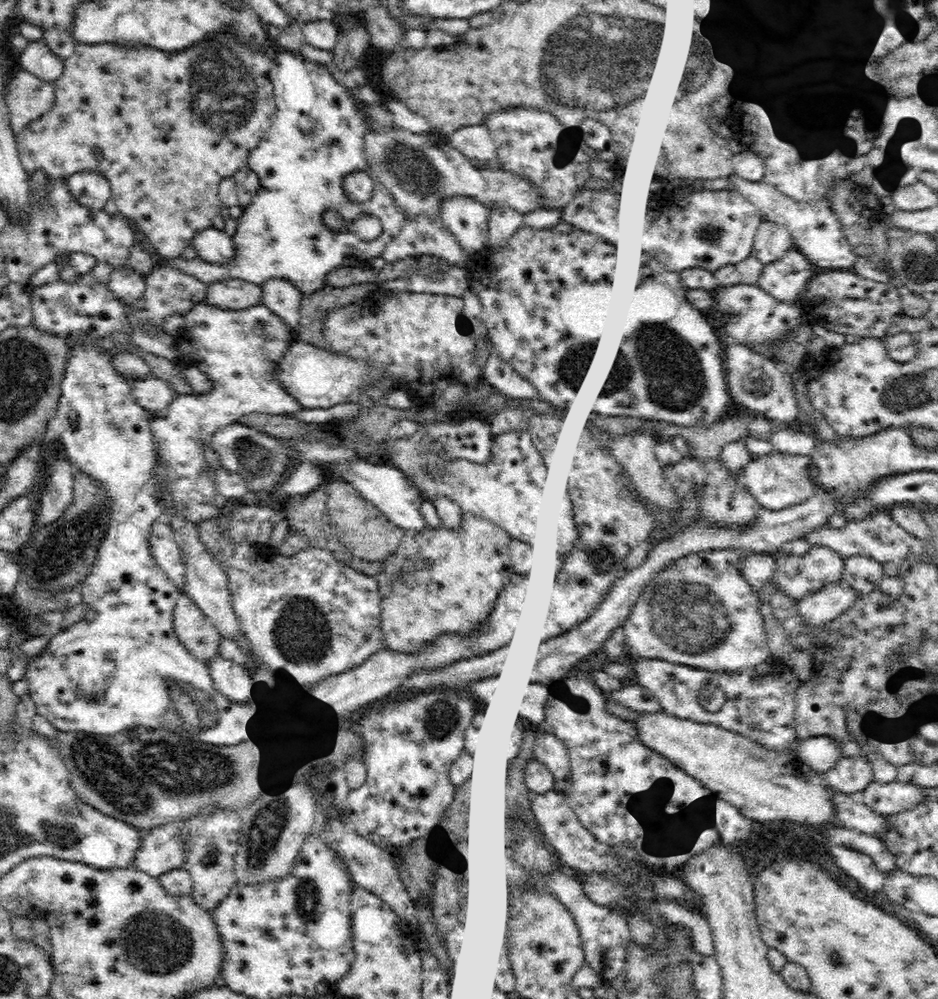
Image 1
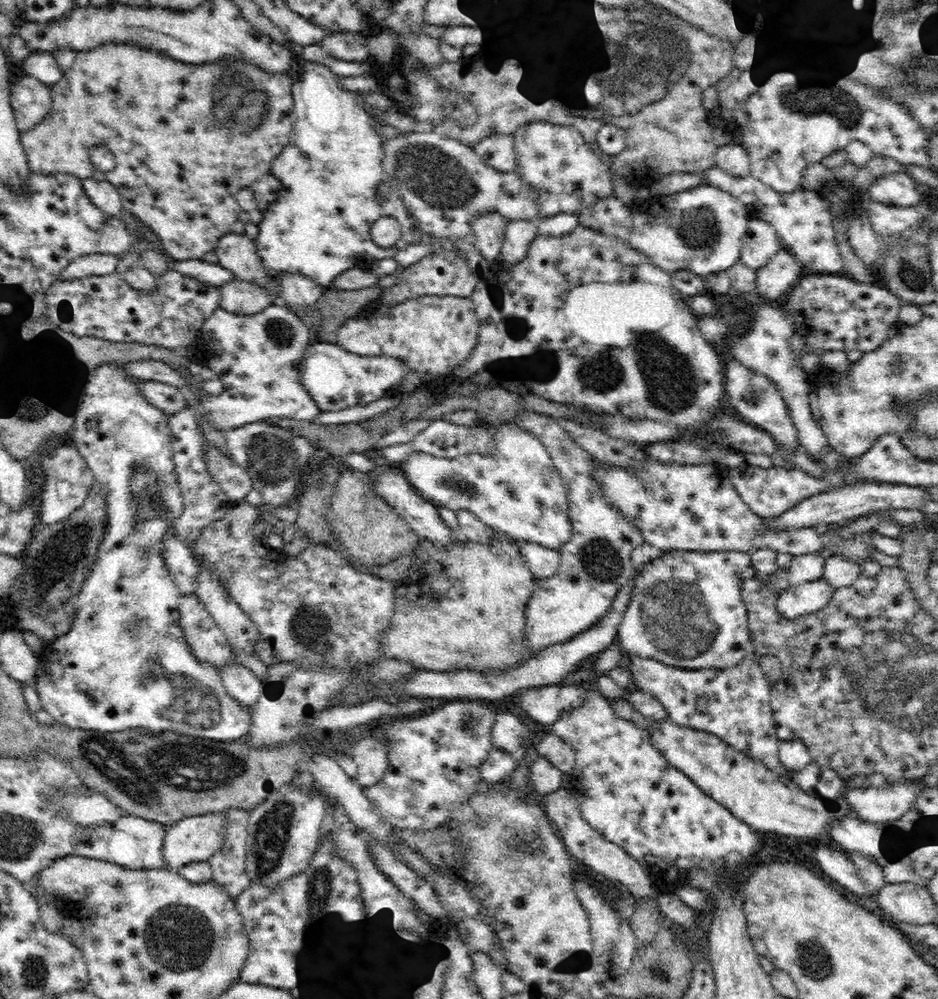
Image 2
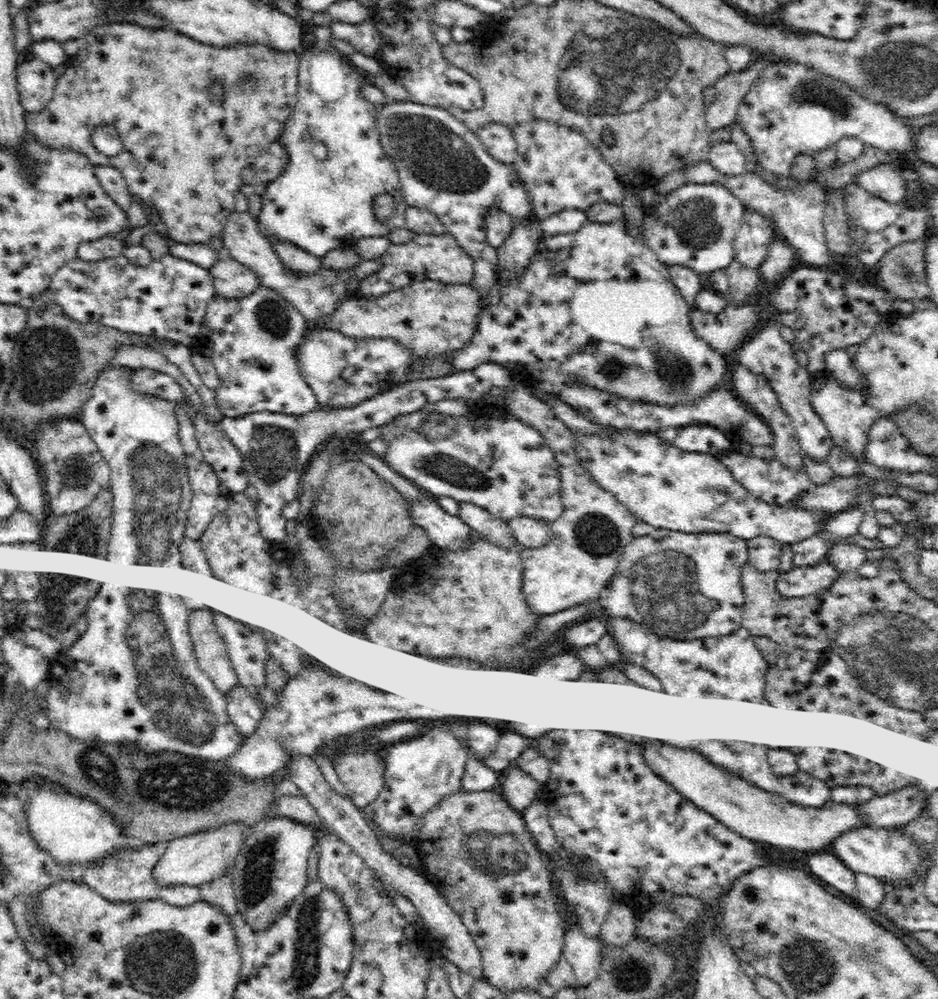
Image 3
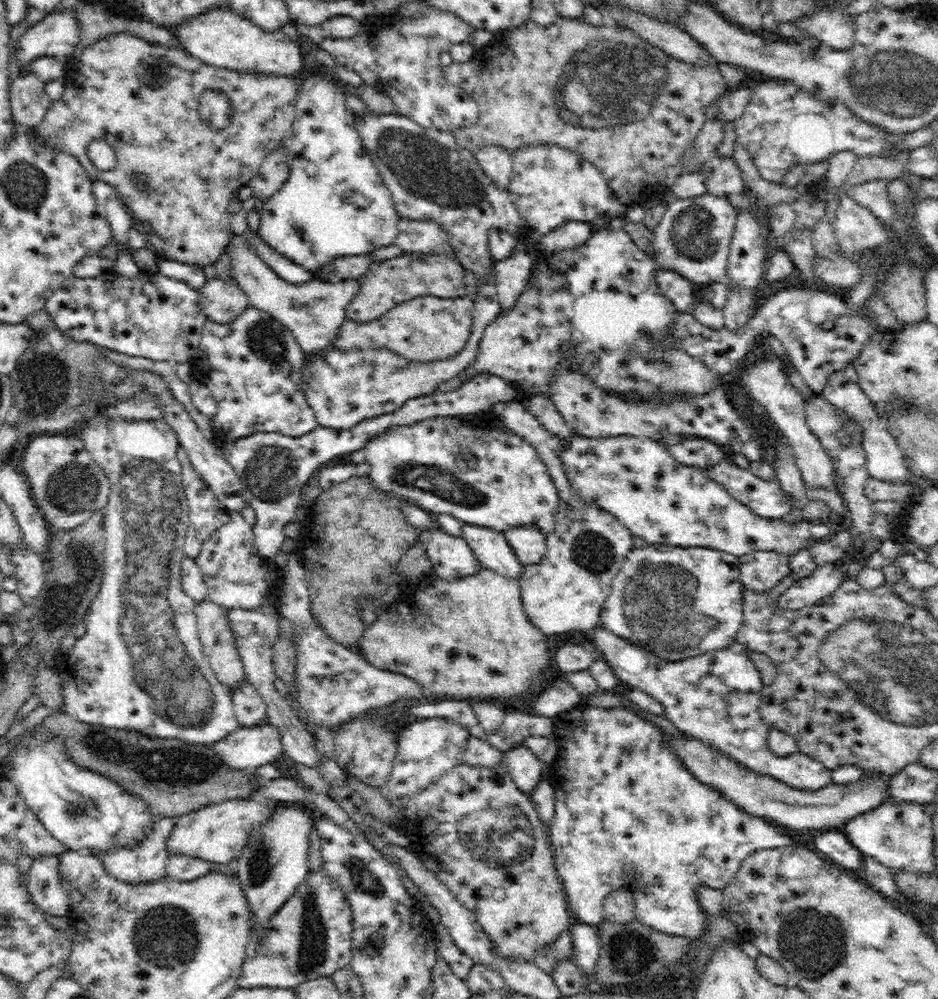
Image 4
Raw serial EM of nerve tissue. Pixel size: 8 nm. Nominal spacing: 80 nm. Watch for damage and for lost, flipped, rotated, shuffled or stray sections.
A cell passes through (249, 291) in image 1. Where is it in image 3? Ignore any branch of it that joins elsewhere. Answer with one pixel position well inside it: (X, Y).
(232, 280)

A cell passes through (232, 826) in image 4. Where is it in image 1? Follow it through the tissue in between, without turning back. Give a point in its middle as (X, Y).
(161, 850)

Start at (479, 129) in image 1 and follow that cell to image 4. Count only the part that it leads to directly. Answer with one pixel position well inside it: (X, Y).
(495, 161)

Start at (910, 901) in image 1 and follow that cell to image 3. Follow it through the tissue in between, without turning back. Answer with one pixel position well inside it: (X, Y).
(907, 907)

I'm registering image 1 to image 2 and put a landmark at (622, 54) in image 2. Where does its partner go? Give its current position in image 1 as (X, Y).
(606, 50)

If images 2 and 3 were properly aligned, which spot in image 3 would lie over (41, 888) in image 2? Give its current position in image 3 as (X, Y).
(20, 917)

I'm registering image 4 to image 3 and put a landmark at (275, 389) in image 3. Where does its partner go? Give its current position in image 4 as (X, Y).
(270, 410)

